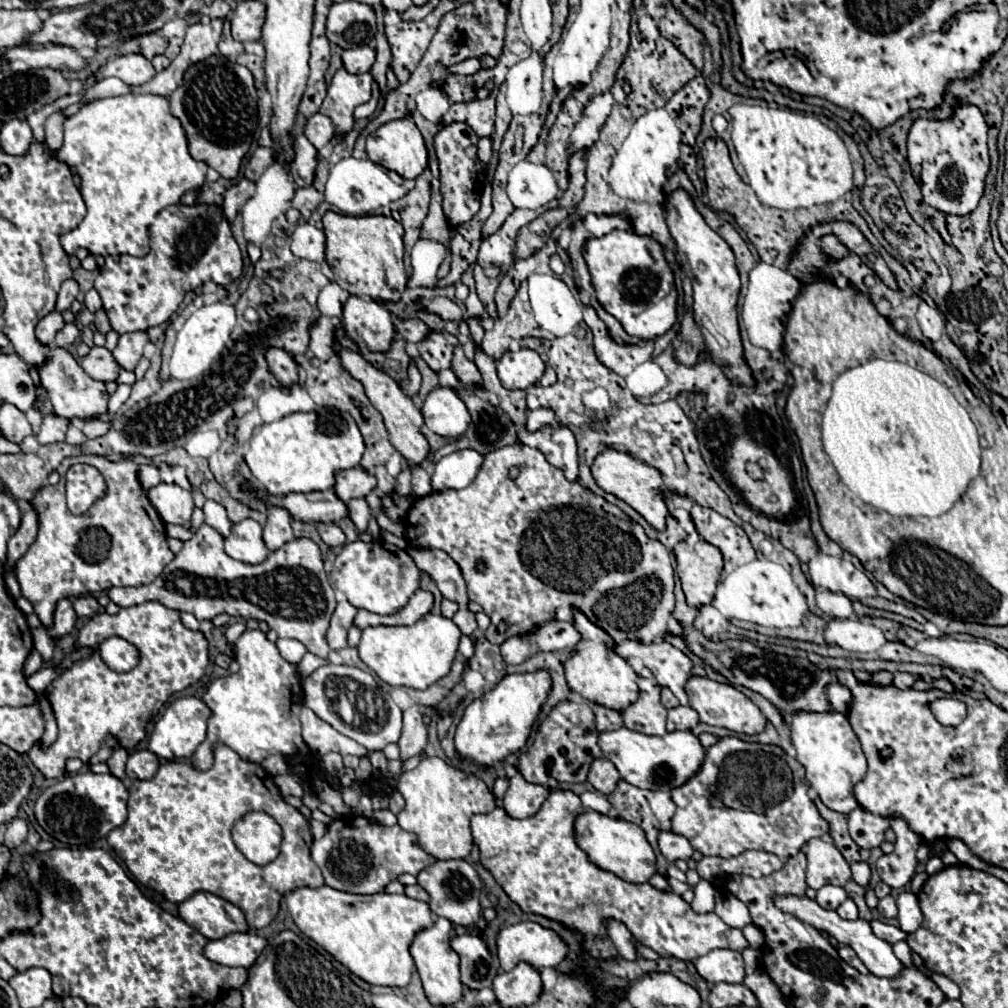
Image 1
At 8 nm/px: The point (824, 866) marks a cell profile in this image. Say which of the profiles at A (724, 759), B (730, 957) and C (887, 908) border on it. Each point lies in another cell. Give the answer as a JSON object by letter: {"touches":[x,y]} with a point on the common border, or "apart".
{"A":{"touches":[812,838]},"B":"apart","C":"apart"}

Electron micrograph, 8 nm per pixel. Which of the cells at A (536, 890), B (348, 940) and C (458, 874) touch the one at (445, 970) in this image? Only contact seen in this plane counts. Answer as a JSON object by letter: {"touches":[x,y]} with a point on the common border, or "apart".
{"A":"apart","B":{"touches":[413,939]},"C":{"touches":[446,918]}}

